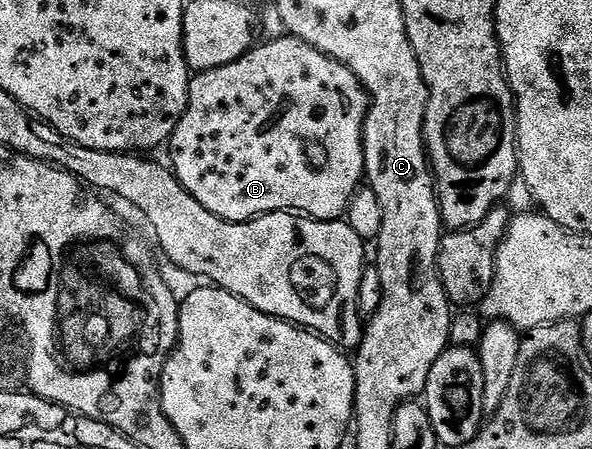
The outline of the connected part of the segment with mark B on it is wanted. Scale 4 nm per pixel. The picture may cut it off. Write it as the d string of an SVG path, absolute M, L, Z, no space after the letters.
M283 38L272 39L264 44L261 42L242 57L238 57L238 61L193 74L189 78L186 113L180 118L172 138L168 140L166 152L172 158L170 170L176 180L187 189L190 197L194 197L194 201L198 201L198 205L202 205L202 209L214 213L219 219L247 221L258 219L261 215L272 215L276 211L299 213L309 219L338 219L347 212L354 193L360 190L365 178L364 119L368 115L370 102L368 92L360 86L358 77L346 65L306 45L306 41Z

